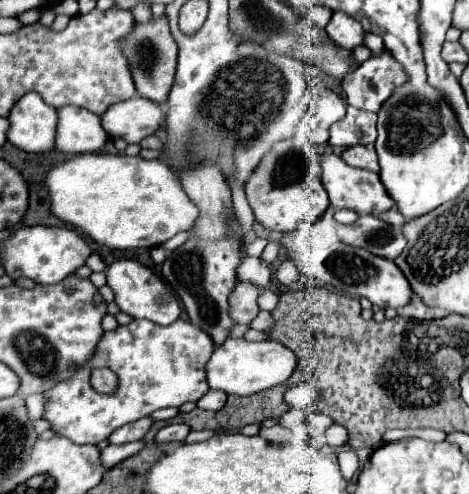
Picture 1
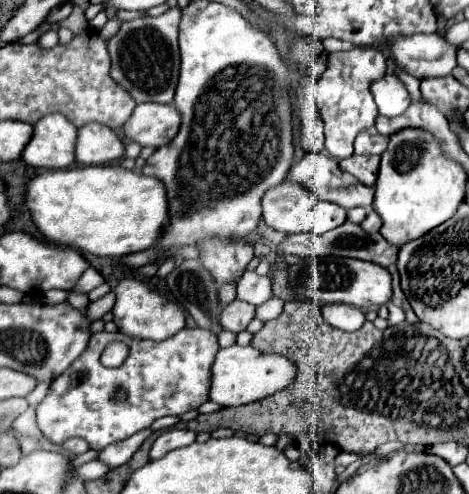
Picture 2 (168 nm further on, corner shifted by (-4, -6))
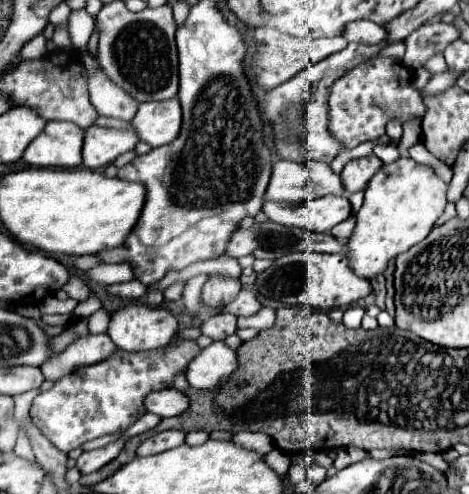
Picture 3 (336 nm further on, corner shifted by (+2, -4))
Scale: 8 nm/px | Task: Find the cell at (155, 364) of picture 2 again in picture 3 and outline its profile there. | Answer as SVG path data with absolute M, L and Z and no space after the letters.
M182 341L176 347L144 353L118 353L108 361L78 367L74 373L56 381L50 391L44 391L34 399L30 417L62 453L68 453L90 439L120 433L146 413L144 397L152 391L174 387L174 375L186 371L198 351L194 341Z

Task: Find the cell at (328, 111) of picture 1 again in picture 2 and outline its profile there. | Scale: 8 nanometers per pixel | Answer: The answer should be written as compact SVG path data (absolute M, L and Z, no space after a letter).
M350 49L340 53L328 55L328 71L316 81L318 83L318 109L324 123L324 137L326 137L326 151L332 157L346 159L352 155L352 141L356 133L362 127L374 125L374 119L378 115L378 107L374 103L374 97L370 93L370 83L374 79L380 79L386 73L386 57L382 51L374 49Z

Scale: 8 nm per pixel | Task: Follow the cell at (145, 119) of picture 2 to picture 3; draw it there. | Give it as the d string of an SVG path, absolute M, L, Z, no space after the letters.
M150 101L140 103L138 113L132 121L132 127L138 131L140 139L152 147L162 147L164 143L174 141L178 137L182 125L182 109L180 101Z

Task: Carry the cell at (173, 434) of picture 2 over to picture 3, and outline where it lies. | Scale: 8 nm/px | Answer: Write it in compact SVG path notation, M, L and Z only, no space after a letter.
M162 431L162 433L156 433L154 437L146 439L138 447L136 453L140 457L144 457L144 455L156 455L156 453L162 453L166 449L174 449L174 447L182 445L184 437L186 437L186 433L182 433L182 431Z

